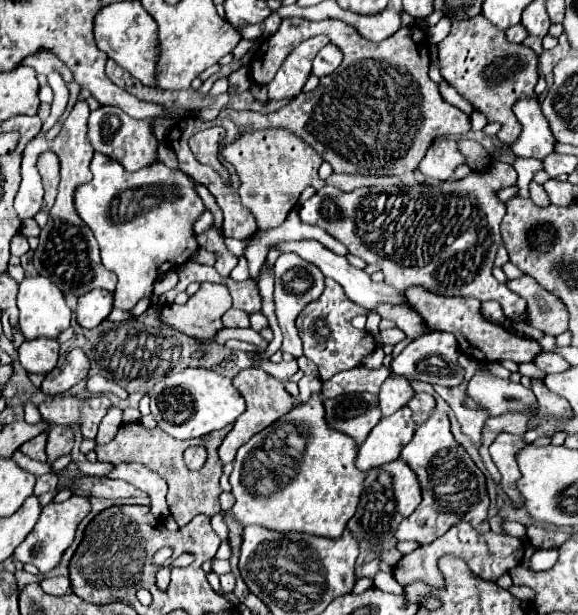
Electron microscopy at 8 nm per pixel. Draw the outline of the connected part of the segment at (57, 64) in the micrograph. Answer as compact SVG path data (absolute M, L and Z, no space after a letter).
M37 51L37 53L33 53L31 57L27 55L19 65L29 65L29 67L33 67L37 73L43 73L43 75L47 75L51 69L57 69L61 75L63 75L63 79L65 81L71 81L71 71L63 65L63 61L59 59L59 57L55 57L51 51Z

